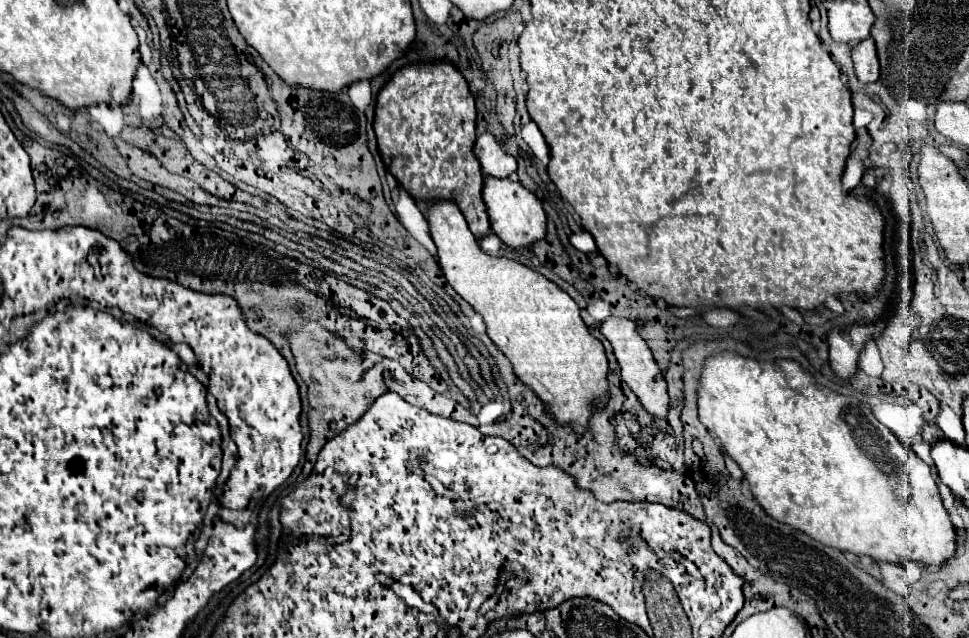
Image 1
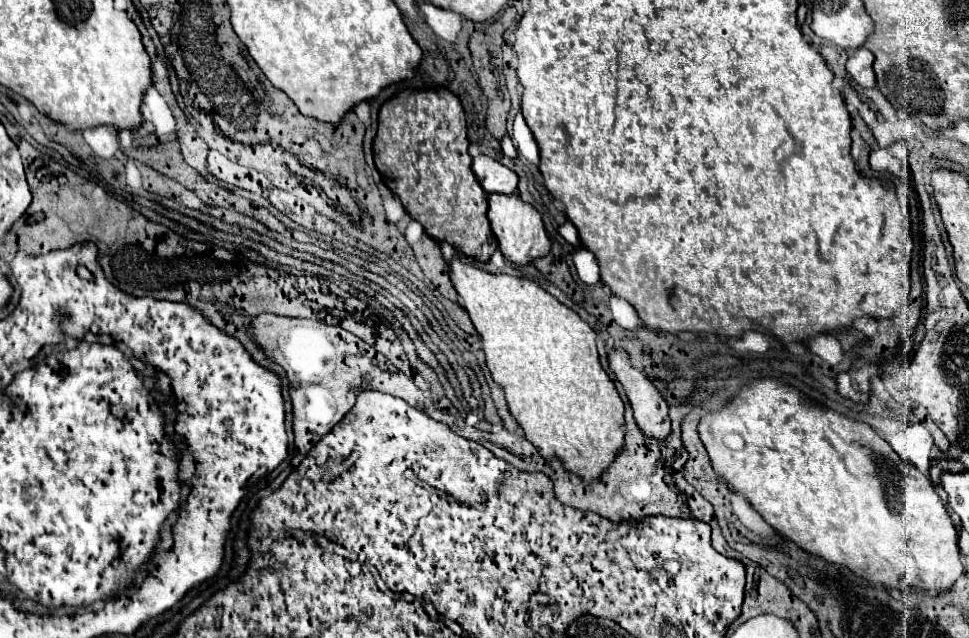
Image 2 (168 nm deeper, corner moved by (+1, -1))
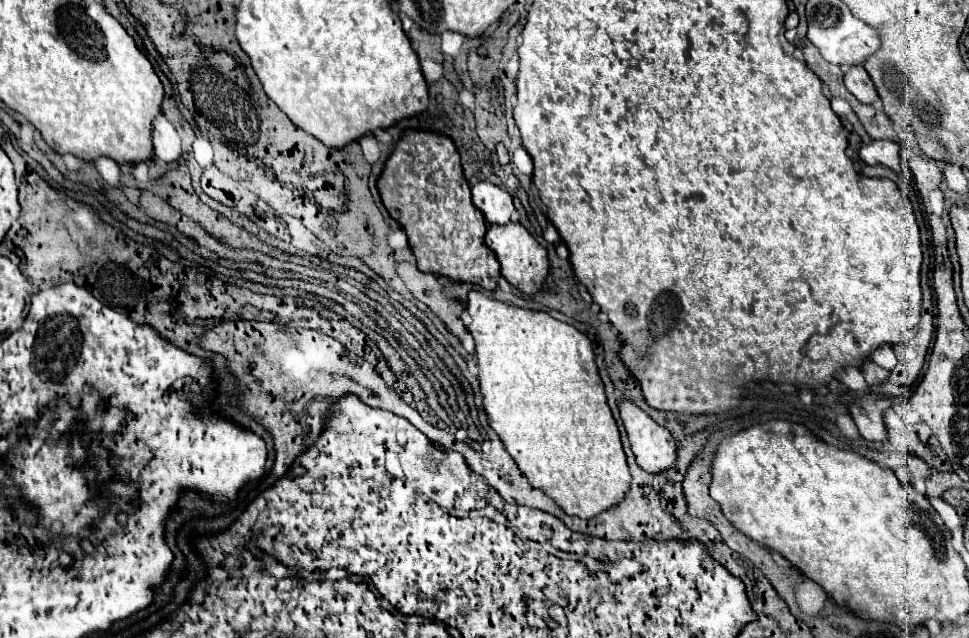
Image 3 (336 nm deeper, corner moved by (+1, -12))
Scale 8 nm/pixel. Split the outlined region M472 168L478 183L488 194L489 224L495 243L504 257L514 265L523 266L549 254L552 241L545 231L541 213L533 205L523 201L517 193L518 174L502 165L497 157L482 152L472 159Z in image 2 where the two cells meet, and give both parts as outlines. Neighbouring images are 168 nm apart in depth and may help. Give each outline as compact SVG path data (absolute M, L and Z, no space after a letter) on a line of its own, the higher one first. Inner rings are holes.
M480 152L472 159L472 168L478 183L487 194L515 194L517 192L518 174L502 165L497 157Z
M517 192L488 194L487 215L498 249L512 264L523 266L550 253L552 241L545 231L541 213L533 205L523 201Z

